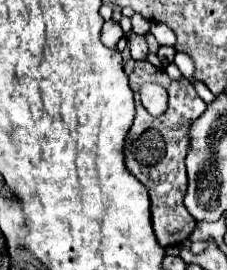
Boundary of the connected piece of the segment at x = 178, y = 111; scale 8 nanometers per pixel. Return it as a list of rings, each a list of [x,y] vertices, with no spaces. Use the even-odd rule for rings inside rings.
[[[128,60],[124,64],[124,72],[130,78],[130,88],[134,90],[134,100],[136,100],[136,118],[126,138],[126,166],[150,190],[152,222],[154,222],[154,232],[158,242],[162,246],[170,246],[170,244],[180,246],[184,240],[190,238],[196,226],[196,220],[184,206],[184,194],[188,186],[186,166],[184,166],[184,158],[188,154],[188,144],[190,144],[188,130],[190,130],[190,122],[196,120],[202,114],[202,110],[206,110],[206,102],[196,94],[190,80],[186,78],[170,80],[170,76],[164,70],[152,66],[148,60],[142,60],[142,62]],[[144,82],[158,82],[170,94],[168,110],[156,118],[150,116],[146,108],[140,104],[138,90]]]

